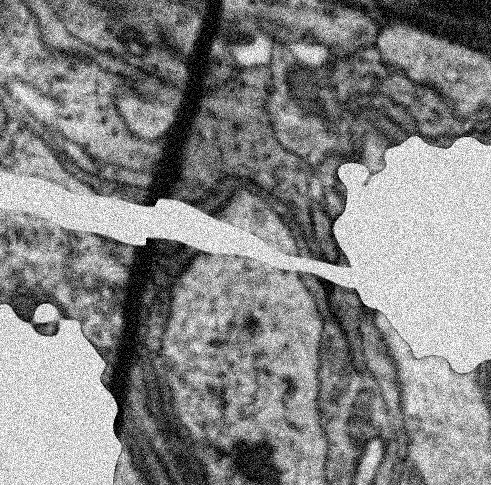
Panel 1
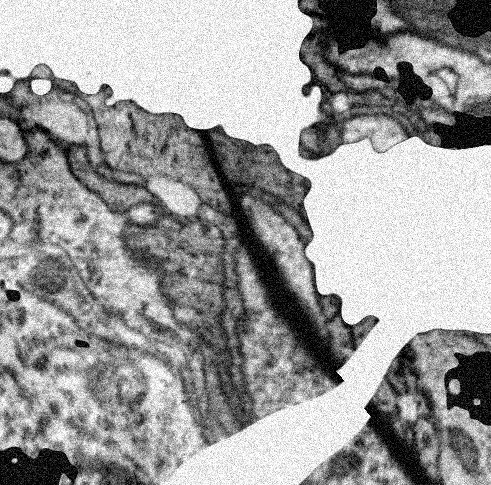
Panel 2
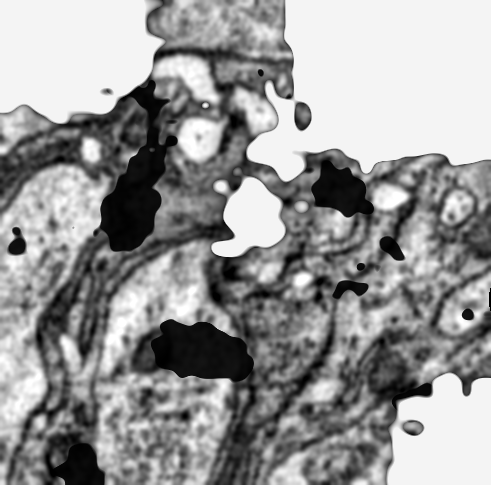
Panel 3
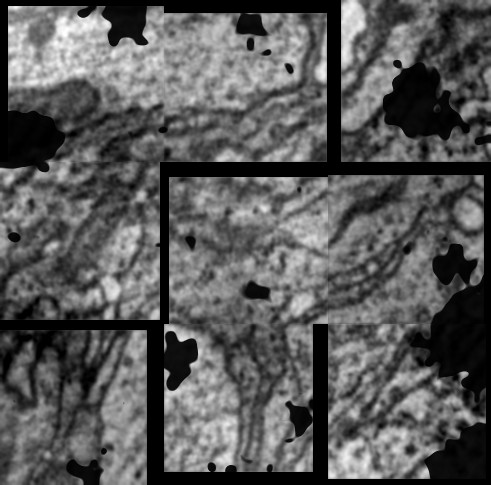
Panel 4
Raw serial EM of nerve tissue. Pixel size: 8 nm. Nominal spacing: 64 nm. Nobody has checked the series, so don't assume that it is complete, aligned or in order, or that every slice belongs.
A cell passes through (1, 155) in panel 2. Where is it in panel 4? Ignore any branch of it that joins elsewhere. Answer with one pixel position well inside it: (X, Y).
(469, 217)

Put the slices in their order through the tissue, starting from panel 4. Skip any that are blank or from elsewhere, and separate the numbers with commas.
4, 1, 2, 3

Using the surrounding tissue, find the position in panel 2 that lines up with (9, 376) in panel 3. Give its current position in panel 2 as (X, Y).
(440, 355)

